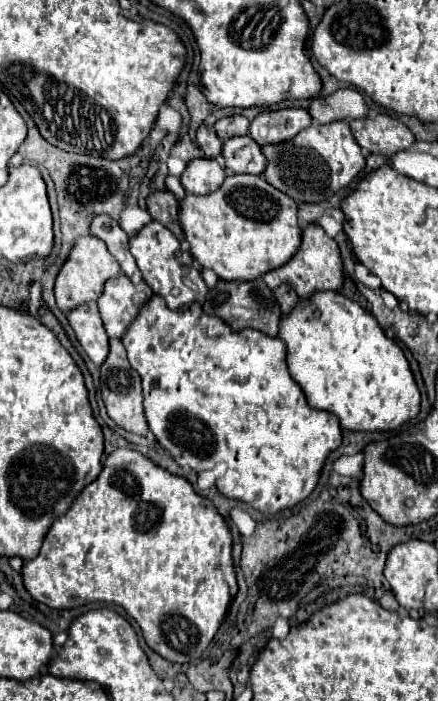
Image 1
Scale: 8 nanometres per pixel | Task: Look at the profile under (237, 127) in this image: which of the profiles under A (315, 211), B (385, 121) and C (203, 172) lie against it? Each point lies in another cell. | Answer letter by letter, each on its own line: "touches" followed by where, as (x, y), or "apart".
A: apart
B: apart
C: apart

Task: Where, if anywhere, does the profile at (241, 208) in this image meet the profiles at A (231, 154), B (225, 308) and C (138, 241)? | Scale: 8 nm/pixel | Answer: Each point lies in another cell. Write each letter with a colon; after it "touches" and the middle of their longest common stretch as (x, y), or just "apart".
A: touches (249, 173)
B: touches (240, 279)
C: touches (194, 259)

